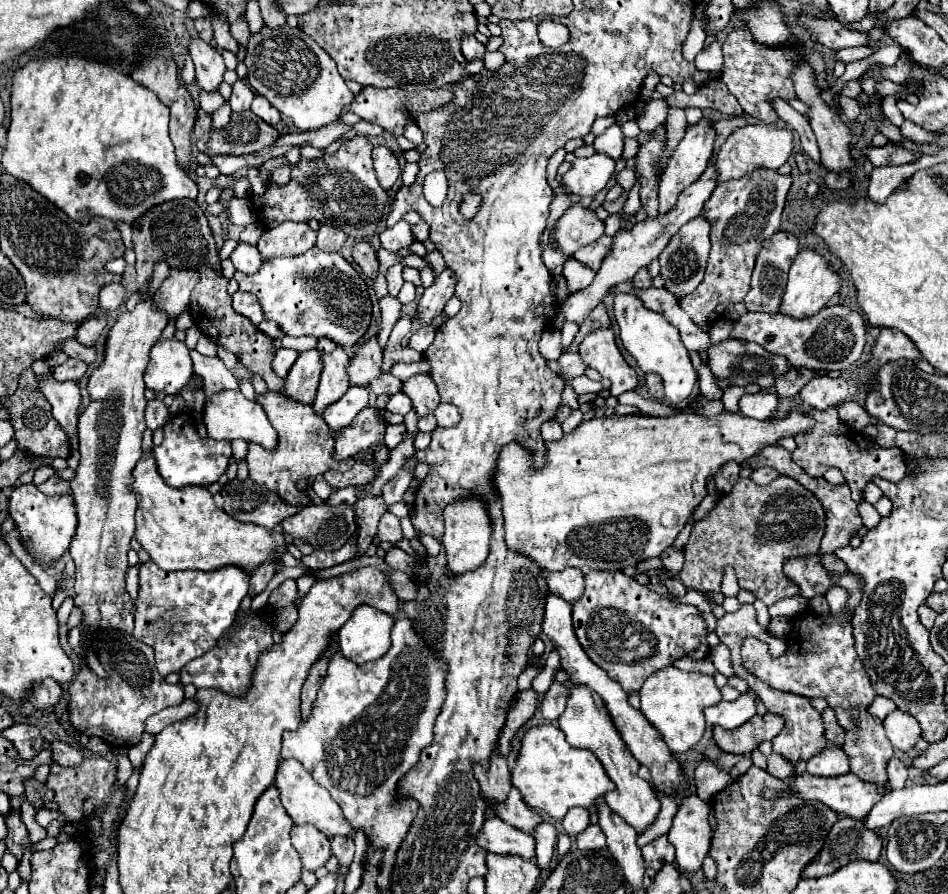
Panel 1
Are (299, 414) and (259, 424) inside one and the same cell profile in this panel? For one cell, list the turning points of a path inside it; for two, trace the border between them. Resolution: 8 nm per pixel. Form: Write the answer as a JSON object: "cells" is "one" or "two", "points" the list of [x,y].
{"cells":"two","points":[[248,443],[257,444],[268,452],[274,452],[278,445],[278,433],[270,420],[268,420],[262,405],[257,401]]}

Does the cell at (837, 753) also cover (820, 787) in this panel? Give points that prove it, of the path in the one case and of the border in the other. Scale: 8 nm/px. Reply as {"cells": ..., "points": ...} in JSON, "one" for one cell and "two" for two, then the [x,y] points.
{"cells":"two","points":[[806,772],[809,772],[812,776],[821,776],[822,778],[833,778],[834,776],[843,776],[844,774],[848,774],[848,772],[850,772]]}

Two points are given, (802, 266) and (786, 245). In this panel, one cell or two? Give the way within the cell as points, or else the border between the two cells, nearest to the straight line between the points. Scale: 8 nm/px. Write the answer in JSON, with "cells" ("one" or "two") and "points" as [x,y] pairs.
{"cells":"two","points":[[779,313],[779,305],[788,281],[790,266],[792,266],[792,262],[794,262],[801,249]]}

